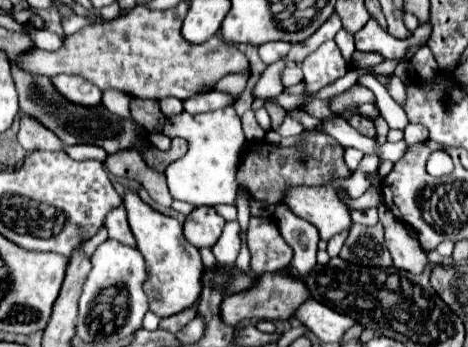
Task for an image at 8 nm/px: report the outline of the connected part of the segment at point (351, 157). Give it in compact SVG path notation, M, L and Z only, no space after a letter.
M352 147L344 149L344 161L346 161L346 165L348 165L352 171L356 171L356 169L358 169L358 165L360 165L362 157L364 157L364 153L362 153L362 151L358 151L358 149L352 149Z

